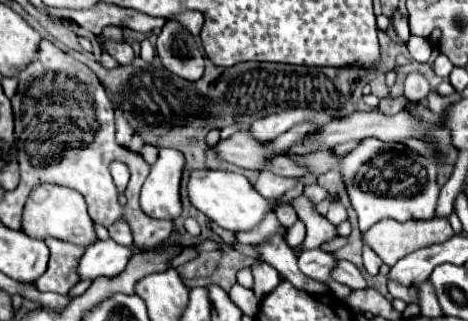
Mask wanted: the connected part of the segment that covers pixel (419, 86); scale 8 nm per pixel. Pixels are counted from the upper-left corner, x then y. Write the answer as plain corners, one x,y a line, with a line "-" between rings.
413,71
413,73
407,75
407,79
405,79
405,97
409,101
415,101
415,99
423,101
429,95
429,91
431,91
431,85
427,83
427,79
421,73

